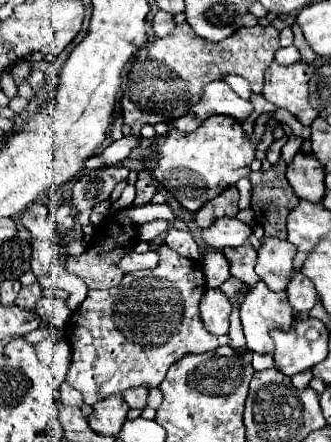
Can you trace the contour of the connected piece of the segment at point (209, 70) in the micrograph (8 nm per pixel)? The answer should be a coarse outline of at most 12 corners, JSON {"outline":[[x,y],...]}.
{"outline":[[188,23],[136,53],[122,117],[172,123],[206,83],[254,93],[280,49],[272,25],[212,43]]}

